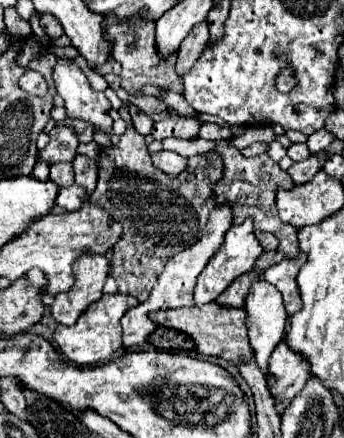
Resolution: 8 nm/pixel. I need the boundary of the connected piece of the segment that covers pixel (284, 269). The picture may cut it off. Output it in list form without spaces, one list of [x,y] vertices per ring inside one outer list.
[[[303,252],[297,258],[285,258],[279,264],[267,268],[263,272],[263,278],[267,282],[271,282],[281,294],[283,294],[283,302],[285,302],[285,310],[289,316],[293,316],[299,308],[301,308],[301,300],[299,300],[299,290],[297,290],[297,274],[299,268],[305,264],[305,256]]]

